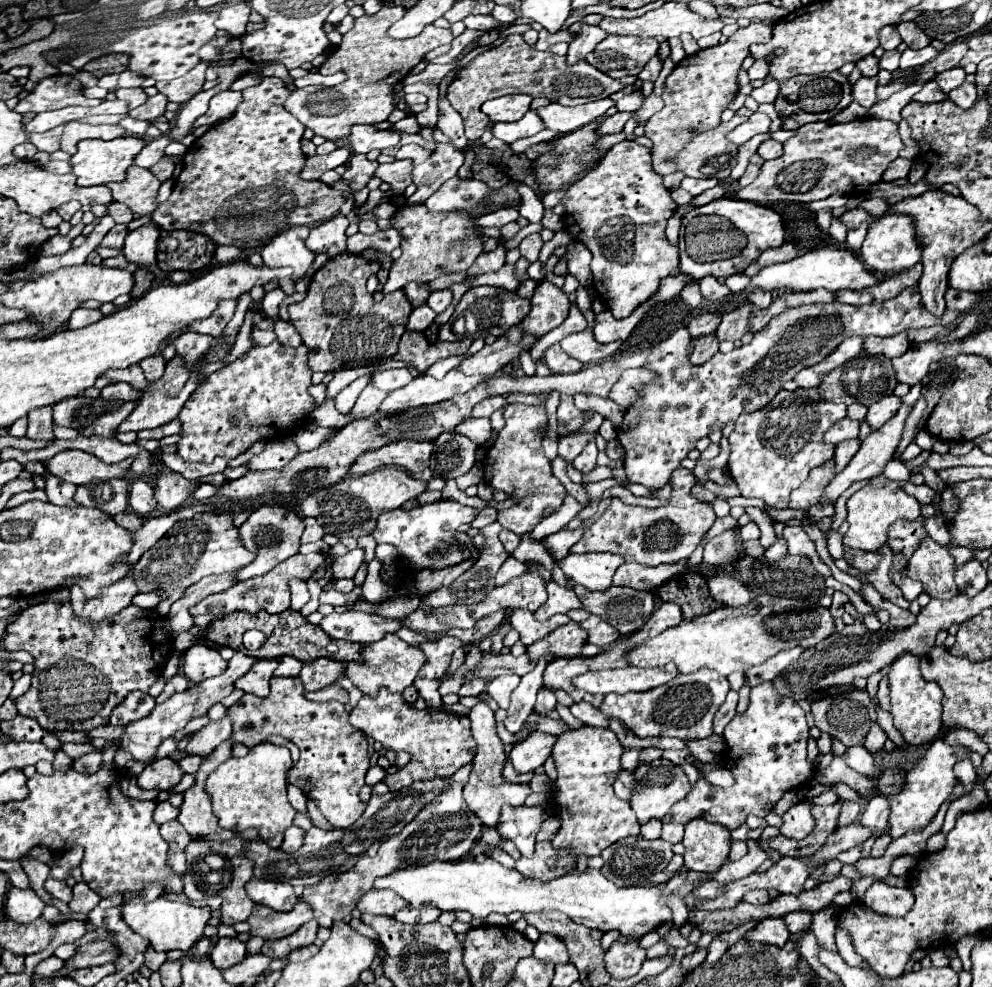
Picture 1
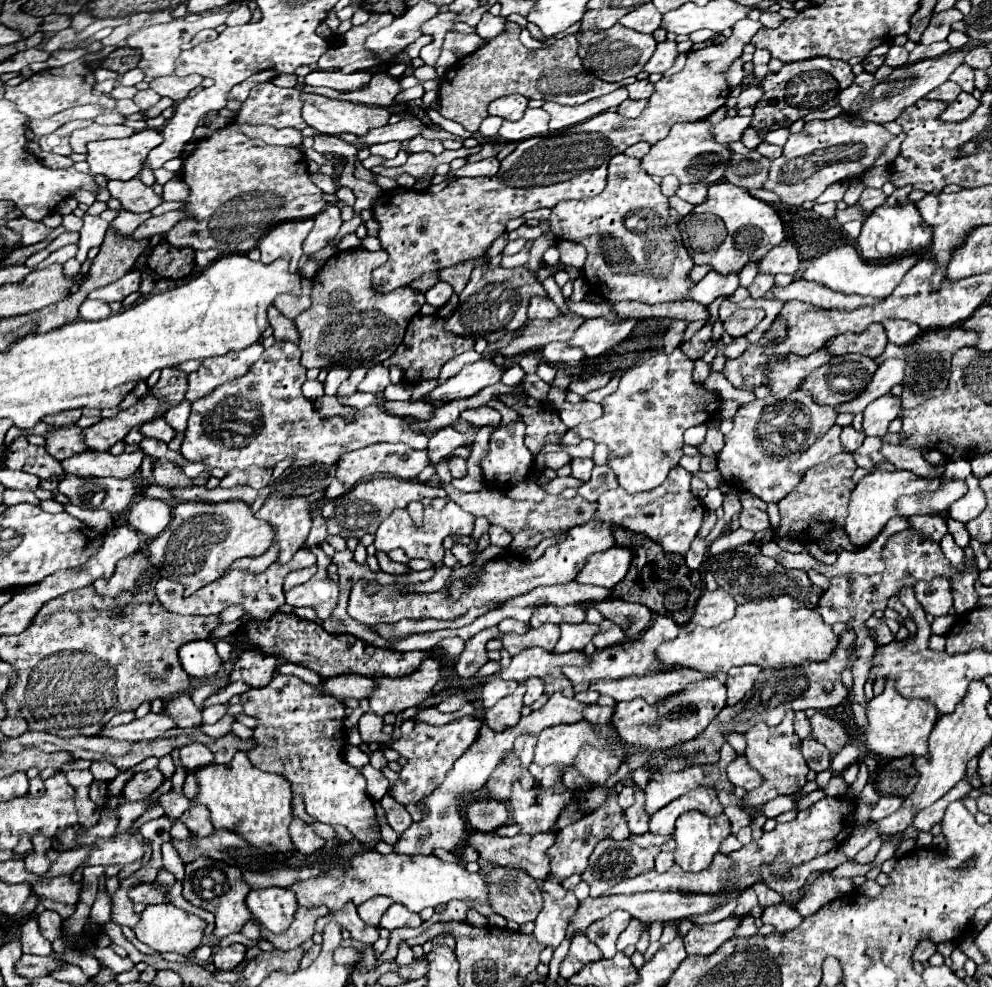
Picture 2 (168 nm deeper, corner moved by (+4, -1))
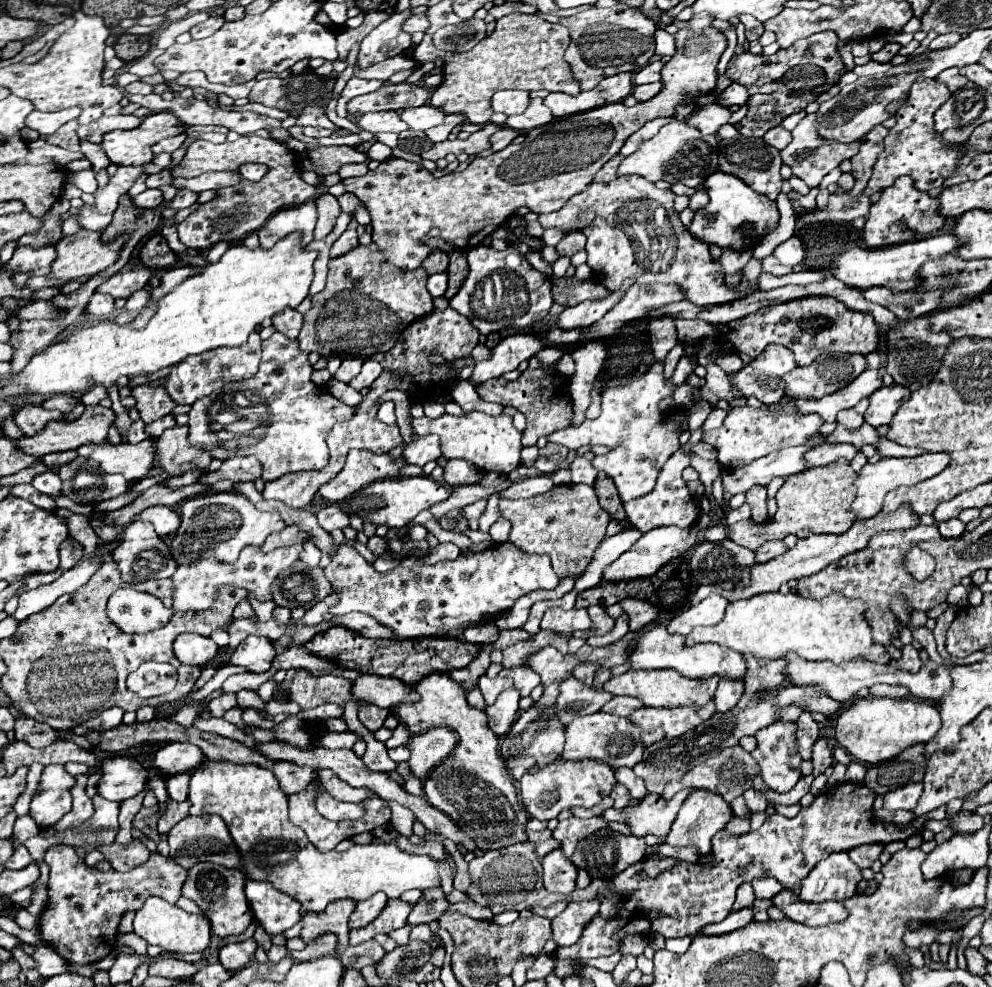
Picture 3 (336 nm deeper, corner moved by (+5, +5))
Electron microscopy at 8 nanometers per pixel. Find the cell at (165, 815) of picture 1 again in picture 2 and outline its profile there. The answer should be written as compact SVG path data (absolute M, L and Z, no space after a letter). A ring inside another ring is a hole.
M170 790L160 798L160 806L164 808L164 814L168 818L178 818L182 812L190 808L190 800L184 796L184 792Z

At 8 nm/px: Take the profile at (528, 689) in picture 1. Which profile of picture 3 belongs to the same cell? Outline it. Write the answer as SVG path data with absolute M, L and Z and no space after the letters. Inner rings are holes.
M515 688L503 690L497 696L495 704L485 708L487 724L497 736L503 736L511 730L511 724L517 720L517 712L519 712L519 692Z

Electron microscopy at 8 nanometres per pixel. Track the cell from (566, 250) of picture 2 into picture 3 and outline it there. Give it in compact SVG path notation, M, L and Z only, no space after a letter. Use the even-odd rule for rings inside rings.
M577 230L567 232L563 236L563 240L555 248L557 248L557 252L561 256L569 256L571 258L573 254L577 254L577 252L581 252L585 248L585 236L581 232L577 232Z

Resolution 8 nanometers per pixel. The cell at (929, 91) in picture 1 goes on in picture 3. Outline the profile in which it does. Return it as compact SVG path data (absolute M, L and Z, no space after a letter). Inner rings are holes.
M949 68L949 70L945 70L945 72L939 74L939 78L935 78L935 80L941 82L941 84L945 84L951 92L957 92L959 88L963 88L963 86L967 84L965 76L961 76L957 68Z

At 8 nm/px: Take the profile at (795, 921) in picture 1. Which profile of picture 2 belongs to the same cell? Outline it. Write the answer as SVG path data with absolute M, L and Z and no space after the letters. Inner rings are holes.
M830 870L820 872L818 880L812 884L812 890L796 904L796 910L802 916L810 916L814 912L818 912L824 904L836 900L838 896L844 896L848 892L852 892L856 886L850 878L834 878Z

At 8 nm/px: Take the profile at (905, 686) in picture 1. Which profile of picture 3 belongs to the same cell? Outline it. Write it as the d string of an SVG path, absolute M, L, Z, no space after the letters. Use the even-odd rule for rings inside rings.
M863 698L851 704L835 726L837 742L859 762L877 764L891 760L913 744L927 744L939 730L939 710L917 698Z

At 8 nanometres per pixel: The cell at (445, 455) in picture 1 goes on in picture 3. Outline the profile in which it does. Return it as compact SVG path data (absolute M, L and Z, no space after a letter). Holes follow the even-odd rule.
M449 460L445 466L445 482L449 486L459 486L459 484L475 484L483 478L483 472L473 466L471 462L465 460Z

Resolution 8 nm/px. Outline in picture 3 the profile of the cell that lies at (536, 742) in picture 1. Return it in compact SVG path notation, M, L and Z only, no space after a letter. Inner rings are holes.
M595 712L589 716L577 716L571 724L565 726L565 748L561 754L563 760L583 760L593 758L609 764L611 768L633 768L643 760L643 746L639 728L633 726L627 718L611 716L605 712Z

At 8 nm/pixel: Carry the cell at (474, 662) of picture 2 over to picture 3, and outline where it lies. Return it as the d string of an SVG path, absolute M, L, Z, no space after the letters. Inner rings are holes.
M487 644L487 646L481 646L481 650L479 650L479 654L475 656L475 660L471 662L471 666L465 666L465 668L461 668L461 670L451 670L449 672L449 676L459 684L459 686L463 686L463 688L471 688L483 674L485 674L485 670L489 668L489 652L493 650L493 646L491 644Z

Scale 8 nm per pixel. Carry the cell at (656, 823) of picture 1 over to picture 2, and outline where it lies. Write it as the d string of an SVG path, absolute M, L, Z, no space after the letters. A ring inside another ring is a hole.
M634 786L634 804L624 810L628 820L628 828L632 834L646 834L648 832L648 814L644 810L644 790Z

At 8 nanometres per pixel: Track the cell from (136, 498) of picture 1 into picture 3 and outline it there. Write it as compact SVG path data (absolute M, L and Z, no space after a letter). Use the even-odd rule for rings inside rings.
M149 506L137 518L143 522L151 522L159 536L175 534L175 530L179 528L179 522L181 522L179 514L169 506Z

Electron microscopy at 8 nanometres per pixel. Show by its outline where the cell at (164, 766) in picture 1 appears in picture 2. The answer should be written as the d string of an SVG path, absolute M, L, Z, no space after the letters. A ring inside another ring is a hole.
M158 768L154 770L146 770L146 772L136 772L128 782L126 786L122 788L122 796L130 802L138 802L138 800L144 800L148 798L160 784L164 782L164 776Z

